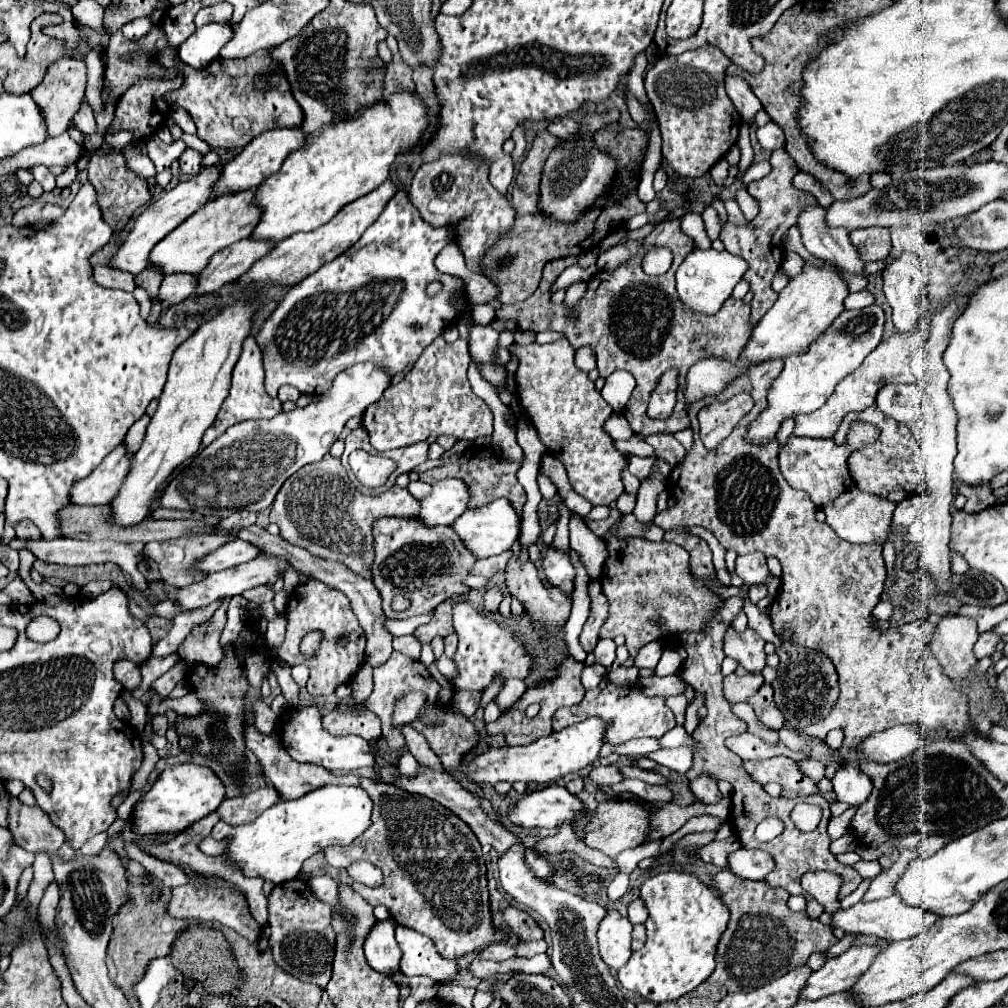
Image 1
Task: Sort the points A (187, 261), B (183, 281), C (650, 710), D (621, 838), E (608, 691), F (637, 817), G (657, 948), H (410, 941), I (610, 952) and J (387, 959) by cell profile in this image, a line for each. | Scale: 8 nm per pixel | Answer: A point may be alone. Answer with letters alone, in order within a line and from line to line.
A
B
C E
D F
G
H
I
J

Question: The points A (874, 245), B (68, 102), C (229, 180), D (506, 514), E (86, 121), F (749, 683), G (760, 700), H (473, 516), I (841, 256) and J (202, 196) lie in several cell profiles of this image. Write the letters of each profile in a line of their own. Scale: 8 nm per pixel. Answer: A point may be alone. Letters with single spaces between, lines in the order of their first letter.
A
B
C
D H
E
F
G
I
J

